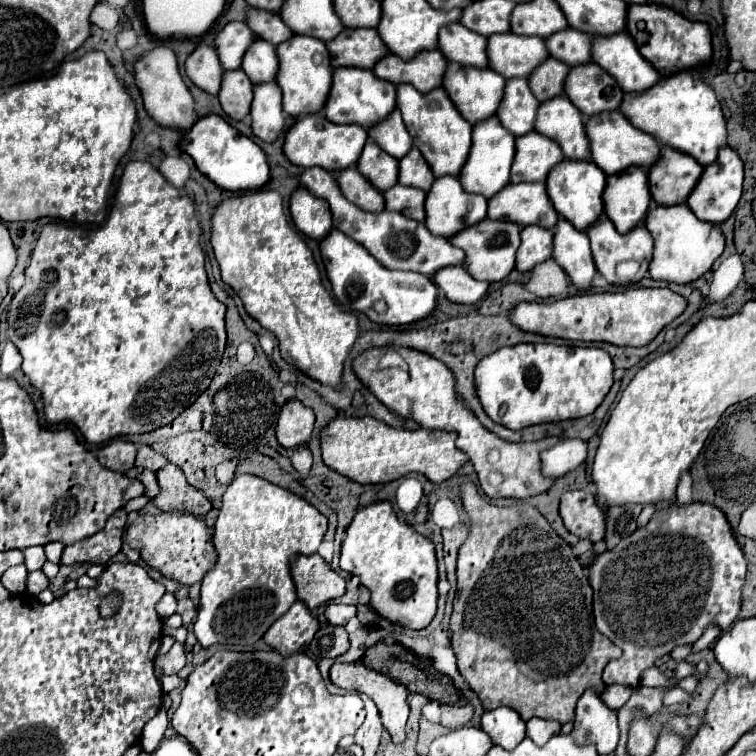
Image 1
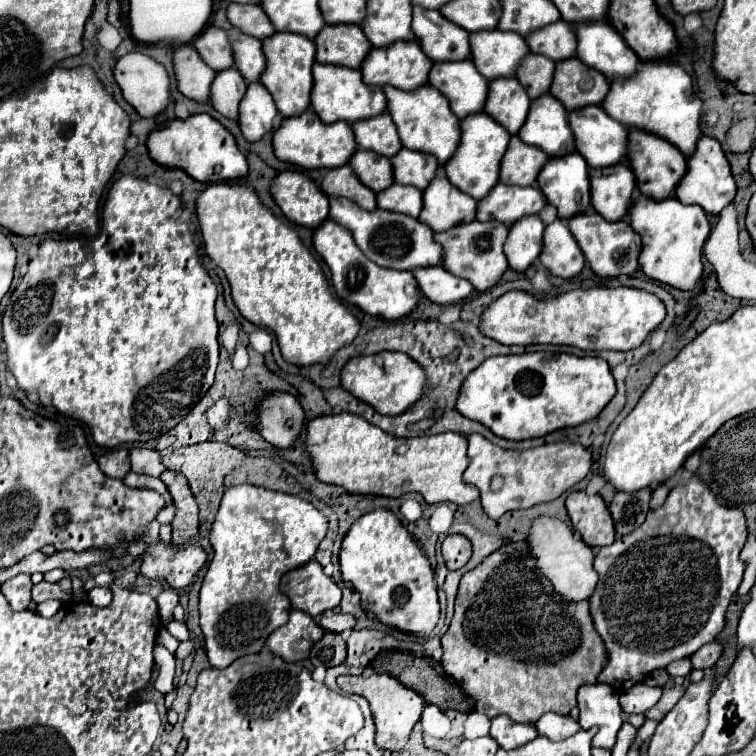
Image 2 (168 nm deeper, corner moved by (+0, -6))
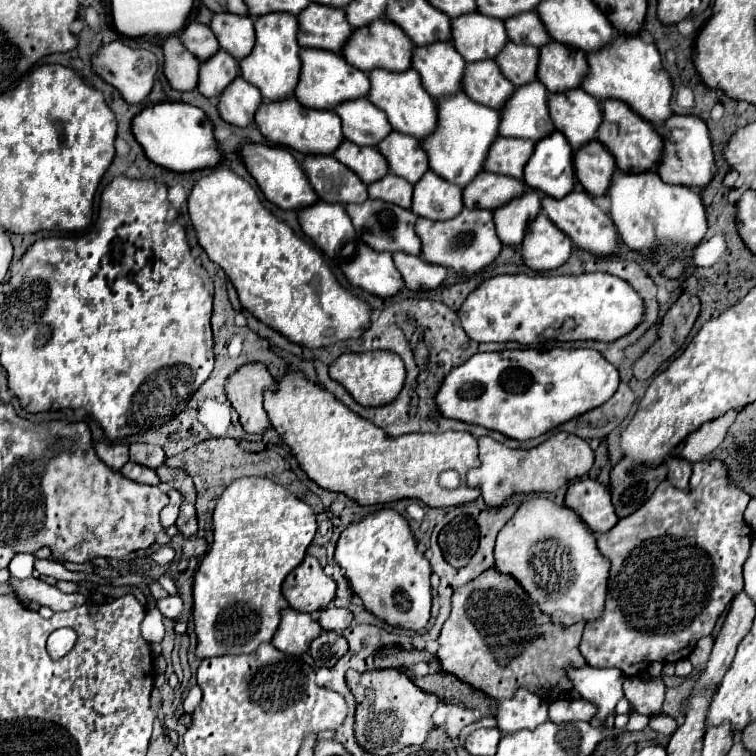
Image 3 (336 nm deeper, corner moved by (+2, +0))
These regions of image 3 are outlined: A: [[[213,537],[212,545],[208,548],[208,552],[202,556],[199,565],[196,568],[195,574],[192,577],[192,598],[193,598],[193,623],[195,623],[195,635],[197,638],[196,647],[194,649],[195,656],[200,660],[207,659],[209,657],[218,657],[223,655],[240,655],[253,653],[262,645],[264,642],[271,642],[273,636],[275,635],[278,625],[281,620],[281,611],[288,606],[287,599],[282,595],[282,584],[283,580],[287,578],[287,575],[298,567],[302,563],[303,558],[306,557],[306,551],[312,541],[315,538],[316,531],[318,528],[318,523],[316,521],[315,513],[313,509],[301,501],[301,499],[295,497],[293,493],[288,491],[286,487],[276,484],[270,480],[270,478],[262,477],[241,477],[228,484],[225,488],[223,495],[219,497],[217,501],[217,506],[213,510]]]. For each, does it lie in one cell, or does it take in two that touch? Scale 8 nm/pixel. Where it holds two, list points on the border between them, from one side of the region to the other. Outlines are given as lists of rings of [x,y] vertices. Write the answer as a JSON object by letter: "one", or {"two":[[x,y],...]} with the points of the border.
{"A":"one"}

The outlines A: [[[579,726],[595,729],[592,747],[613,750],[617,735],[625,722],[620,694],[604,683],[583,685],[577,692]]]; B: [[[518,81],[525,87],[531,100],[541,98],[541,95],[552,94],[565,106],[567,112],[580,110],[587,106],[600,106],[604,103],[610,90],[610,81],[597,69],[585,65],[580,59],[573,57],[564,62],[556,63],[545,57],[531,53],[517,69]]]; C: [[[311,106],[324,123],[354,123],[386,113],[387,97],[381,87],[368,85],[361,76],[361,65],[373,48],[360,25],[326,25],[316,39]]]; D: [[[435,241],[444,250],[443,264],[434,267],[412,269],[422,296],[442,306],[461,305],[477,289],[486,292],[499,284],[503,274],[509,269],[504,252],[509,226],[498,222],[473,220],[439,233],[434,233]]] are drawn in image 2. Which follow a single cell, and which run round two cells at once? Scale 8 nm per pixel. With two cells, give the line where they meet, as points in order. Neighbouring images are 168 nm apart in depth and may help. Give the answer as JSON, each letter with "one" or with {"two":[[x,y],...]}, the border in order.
{"A":"one","B":{"two":[[556,63],[549,90],[550,93]]},"C":{"two":[[316,62],[348,66],[351,69],[359,70]]},"D":{"two":[[442,266],[457,276],[464,278],[475,289]]}}

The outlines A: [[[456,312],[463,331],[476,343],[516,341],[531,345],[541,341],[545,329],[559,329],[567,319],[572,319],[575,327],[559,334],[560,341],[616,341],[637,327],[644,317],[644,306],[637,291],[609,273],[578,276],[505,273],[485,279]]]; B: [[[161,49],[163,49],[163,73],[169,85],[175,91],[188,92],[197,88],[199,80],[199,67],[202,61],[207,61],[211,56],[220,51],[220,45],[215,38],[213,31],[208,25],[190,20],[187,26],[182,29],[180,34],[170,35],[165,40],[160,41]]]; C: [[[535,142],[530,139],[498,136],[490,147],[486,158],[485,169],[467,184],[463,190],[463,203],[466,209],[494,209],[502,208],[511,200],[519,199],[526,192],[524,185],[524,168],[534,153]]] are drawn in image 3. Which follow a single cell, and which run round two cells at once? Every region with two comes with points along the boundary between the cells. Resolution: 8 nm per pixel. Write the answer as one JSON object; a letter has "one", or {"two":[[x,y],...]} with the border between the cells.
{"A":"one","B":{"two":[[178,34],[177,36],[181,43],[201,61]]},"C":{"two":[[484,169],[489,172],[513,176],[522,181]]}}

